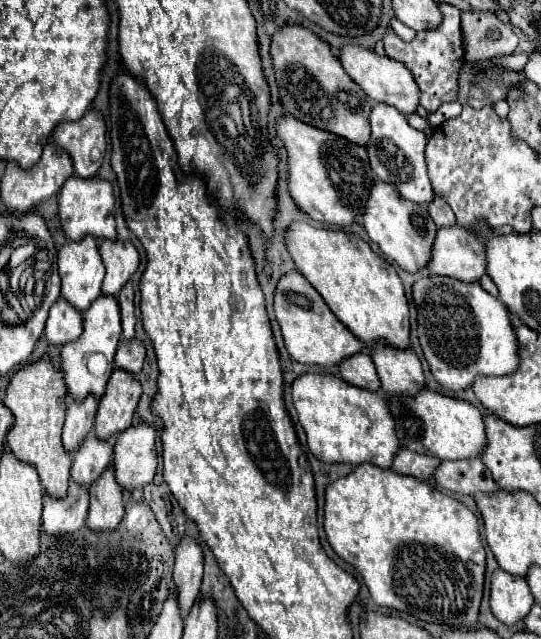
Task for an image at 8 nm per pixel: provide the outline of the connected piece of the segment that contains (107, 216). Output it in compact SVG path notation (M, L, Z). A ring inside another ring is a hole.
M72 174L66 182L64 188L58 194L60 202L60 222L64 228L64 234L68 240L82 240L86 234L92 234L94 238L110 238L116 240L116 214L114 214L114 190L112 184L92 176L92 180L80 180L80 176Z

